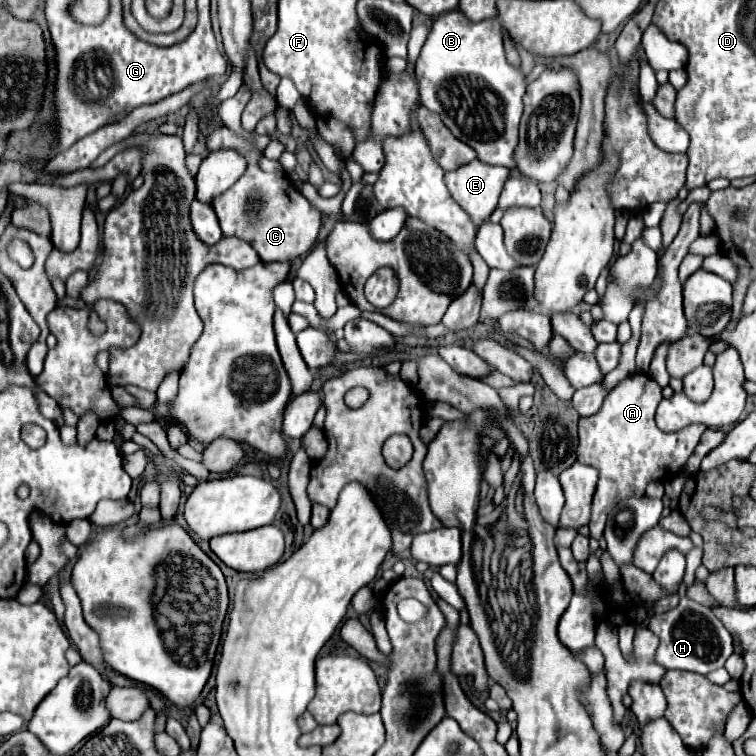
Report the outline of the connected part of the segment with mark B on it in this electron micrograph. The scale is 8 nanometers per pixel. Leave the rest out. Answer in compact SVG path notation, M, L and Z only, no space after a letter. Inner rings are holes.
M460 11L440 15L432 23L430 37L426 39L422 53L416 61L416 75L420 79L420 101L424 101L424 107L432 113L438 113L444 125L454 133L454 137L470 145L478 153L478 159L482 163L504 165L508 169L516 167L514 149L518 145L518 123L524 109L522 97L526 93L526 75L520 67L508 63L502 47L502 27L498 19L484 19L480 23L472 23Z

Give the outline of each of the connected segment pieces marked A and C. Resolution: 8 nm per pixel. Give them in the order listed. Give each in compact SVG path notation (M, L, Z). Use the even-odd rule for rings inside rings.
M634 373L620 381L606 397L596 415L582 417L578 425L578 461L600 469L598 489L592 501L590 537L602 539L604 525L610 511L624 497L644 497L650 481L672 479L670 473L678 473L686 467L686 461L694 453L706 425L694 423L678 433L664 433L654 423L656 407L662 399L662 389L648 389L648 375Z
M228 127L218 129L218 133L212 133L206 139L206 147L210 153L220 149L236 149L248 161L246 173L228 191L214 197L212 201L222 233L226 237L238 237L248 241L264 263L294 261L296 257L308 253L314 247L318 239L318 231L320 231L320 211L306 201L306 197L292 185L290 177L282 173L262 171L258 167L258 153L254 153L254 147L242 137L234 135ZM252 191L260 191L260 197L262 197L260 209L256 211L248 211L248 201Z

